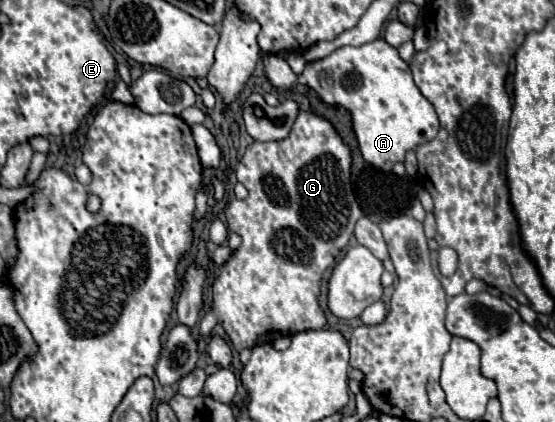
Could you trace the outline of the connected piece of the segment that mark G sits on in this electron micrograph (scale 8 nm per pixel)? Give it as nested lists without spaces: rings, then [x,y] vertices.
[[[302,111],[286,139],[270,143],[256,141],[246,149],[236,167],[236,177],[248,189],[248,197],[244,201],[232,201],[226,209],[228,229],[242,237],[242,245],[220,267],[220,275],[212,285],[213,307],[200,321],[202,336],[210,334],[215,324],[222,323],[232,347],[242,351],[272,343],[278,337],[322,329],[328,323],[318,301],[322,275],[348,245],[354,225],[362,217],[362,209],[350,183],[350,167],[350,147],[338,135],[336,127],[314,111]]]

